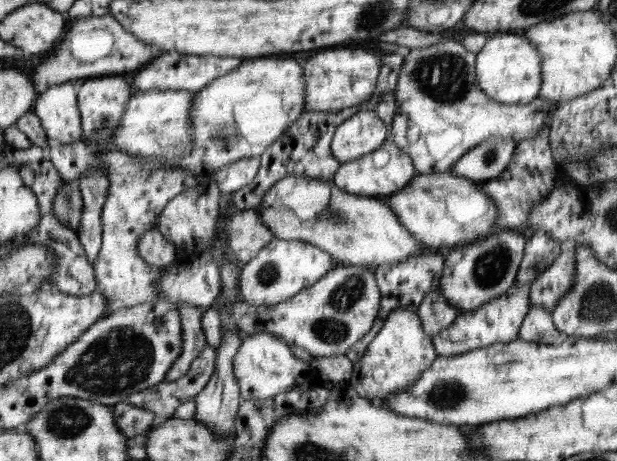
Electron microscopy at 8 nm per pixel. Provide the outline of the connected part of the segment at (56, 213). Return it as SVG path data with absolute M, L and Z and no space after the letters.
M62 179L62 181L53 199L52 214L63 227L72 229L77 234L81 229L85 203L77 181L69 179Z

